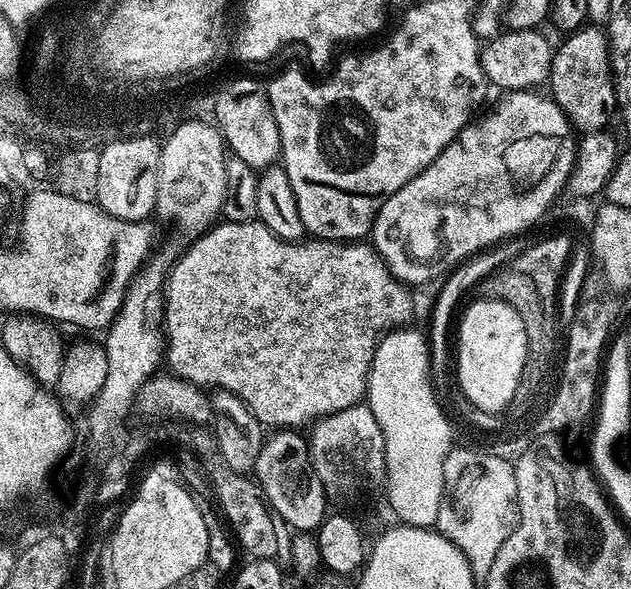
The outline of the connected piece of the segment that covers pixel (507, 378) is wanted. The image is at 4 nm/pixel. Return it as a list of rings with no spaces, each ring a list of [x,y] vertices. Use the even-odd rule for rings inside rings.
[[[475,301],[466,307],[465,314],[463,309],[455,329],[457,377],[466,399],[475,408],[492,415],[510,408],[527,358],[528,339],[524,321],[513,306],[503,301]]]

